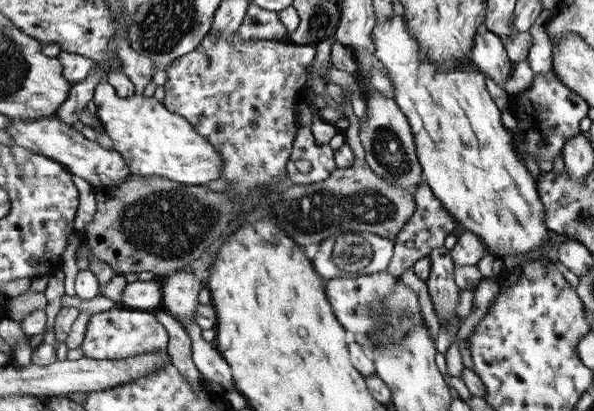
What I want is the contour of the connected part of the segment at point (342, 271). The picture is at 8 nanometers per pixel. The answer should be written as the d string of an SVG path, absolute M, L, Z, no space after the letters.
M345 232L329 236L328 240L324 240L320 246L312 260L313 268L319 273L319 277L326 281L336 278L356 278L357 276L383 271L389 266L394 255L393 242L368 232Z

